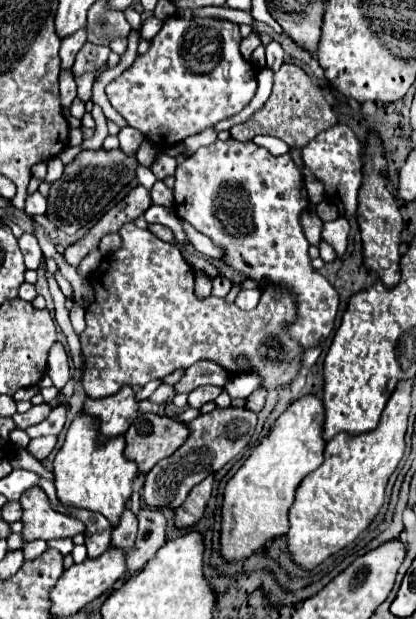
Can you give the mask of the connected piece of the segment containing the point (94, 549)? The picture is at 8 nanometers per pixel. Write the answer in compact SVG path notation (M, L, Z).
M57 506L61 514L69 514L85 524L85 546L87 546L87 558L97 558L109 548L109 534L111 534L111 524L97 512L89 510L77 510L77 508L63 508Z

